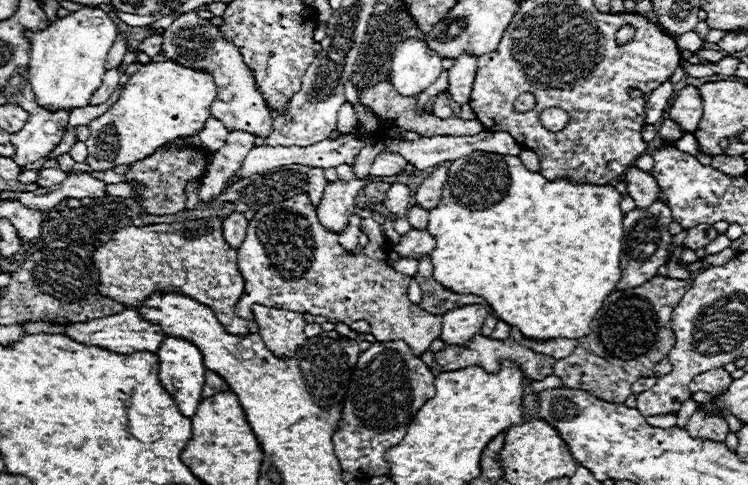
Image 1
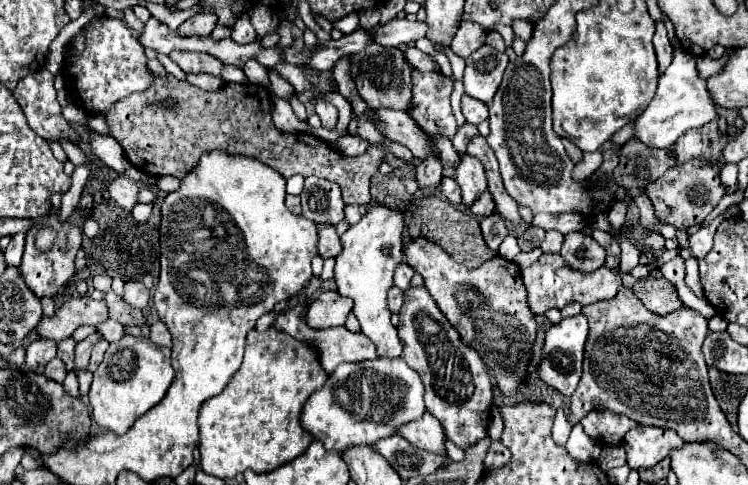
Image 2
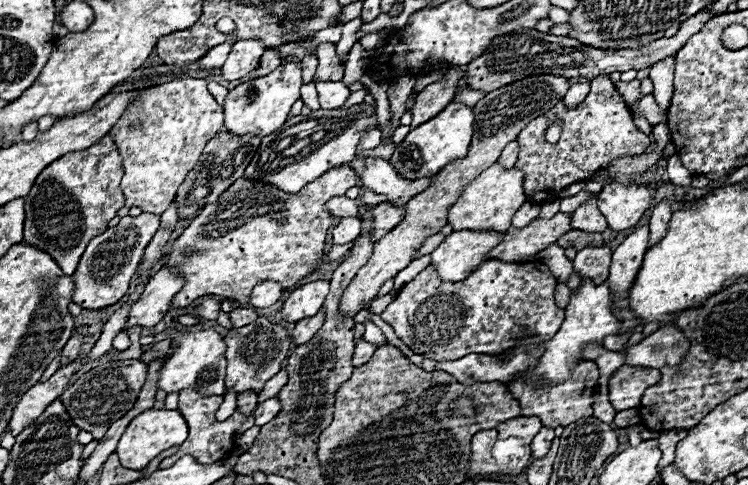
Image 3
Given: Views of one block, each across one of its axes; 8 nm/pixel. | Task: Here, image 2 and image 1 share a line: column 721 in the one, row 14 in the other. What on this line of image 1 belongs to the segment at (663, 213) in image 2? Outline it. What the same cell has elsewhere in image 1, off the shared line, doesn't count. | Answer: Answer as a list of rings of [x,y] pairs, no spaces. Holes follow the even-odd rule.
[[[196,10],[178,16],[162,34],[162,56],[180,66],[210,72],[216,84],[216,100],[210,106],[210,114],[220,120],[228,132],[250,132],[254,136],[268,136],[272,128],[270,108],[258,90],[252,70],[244,64],[238,48],[222,36],[218,26],[200,18]]]

